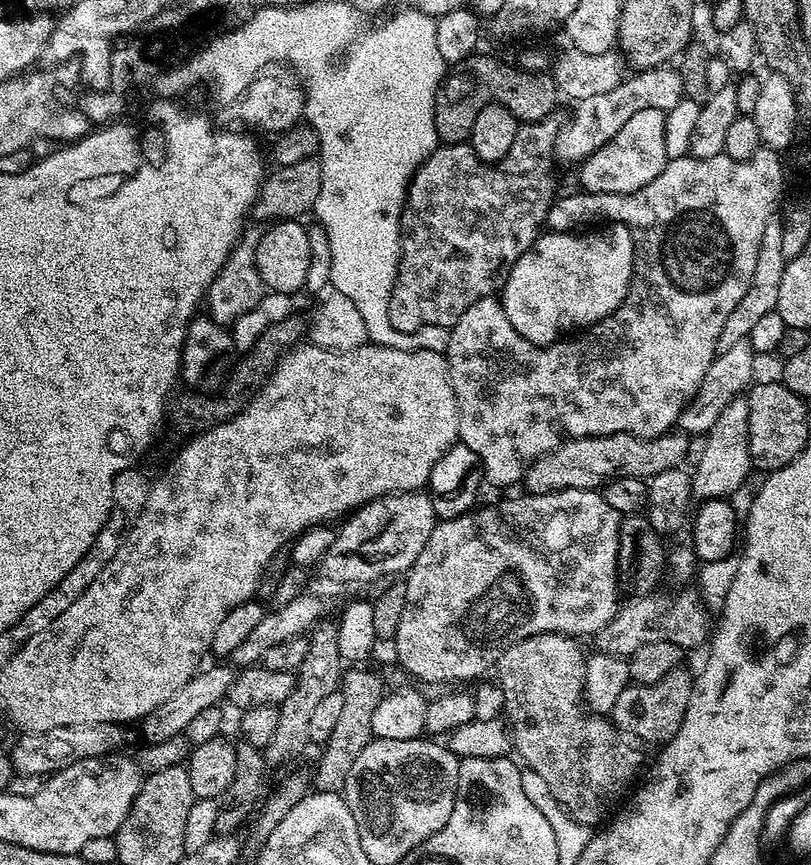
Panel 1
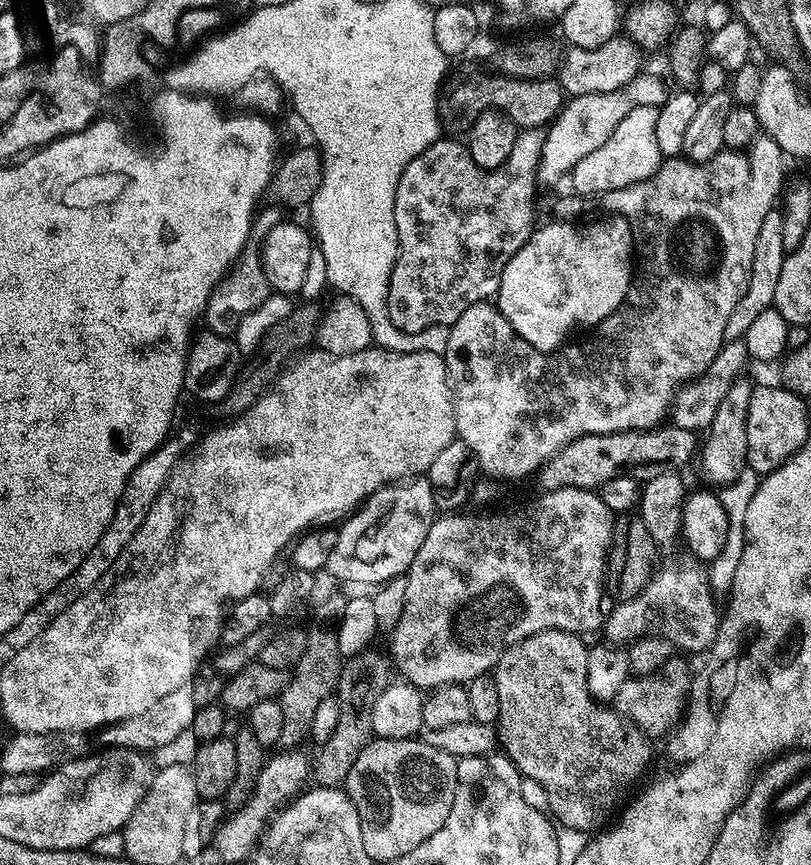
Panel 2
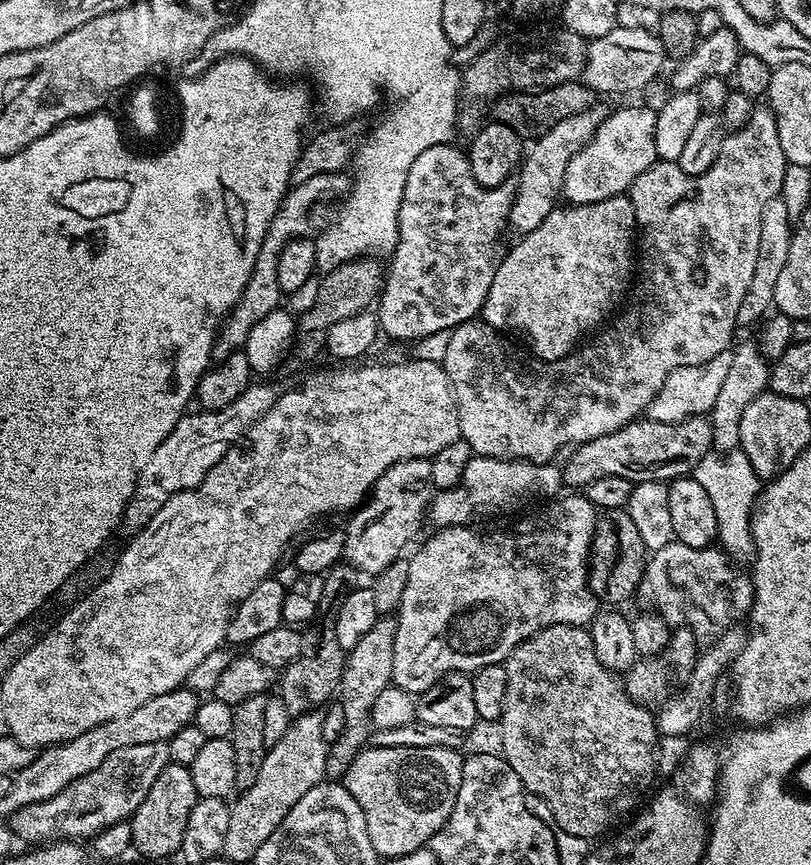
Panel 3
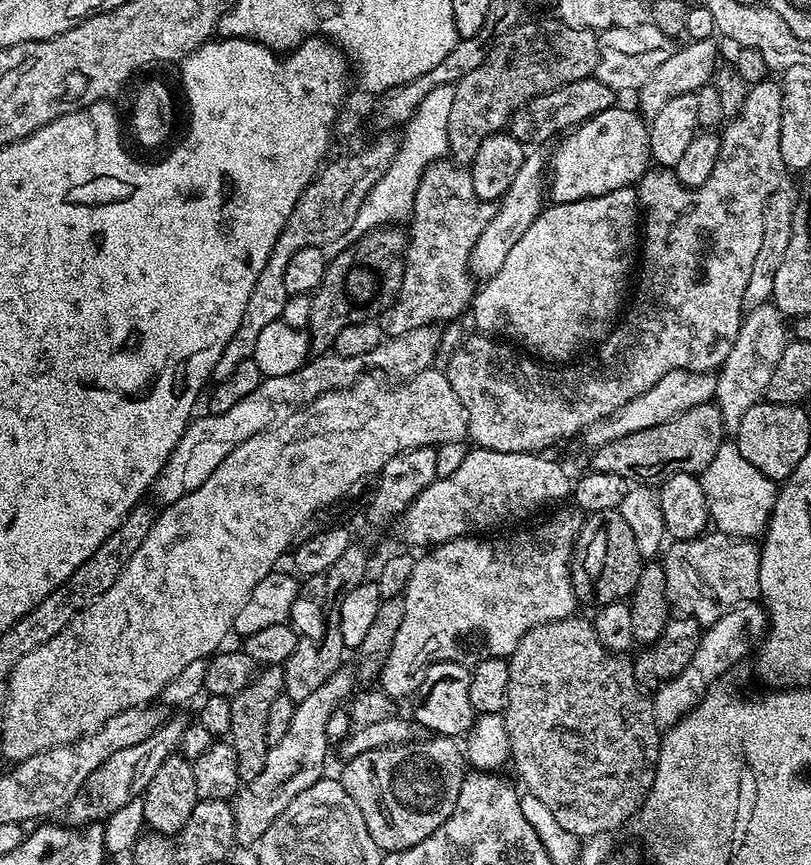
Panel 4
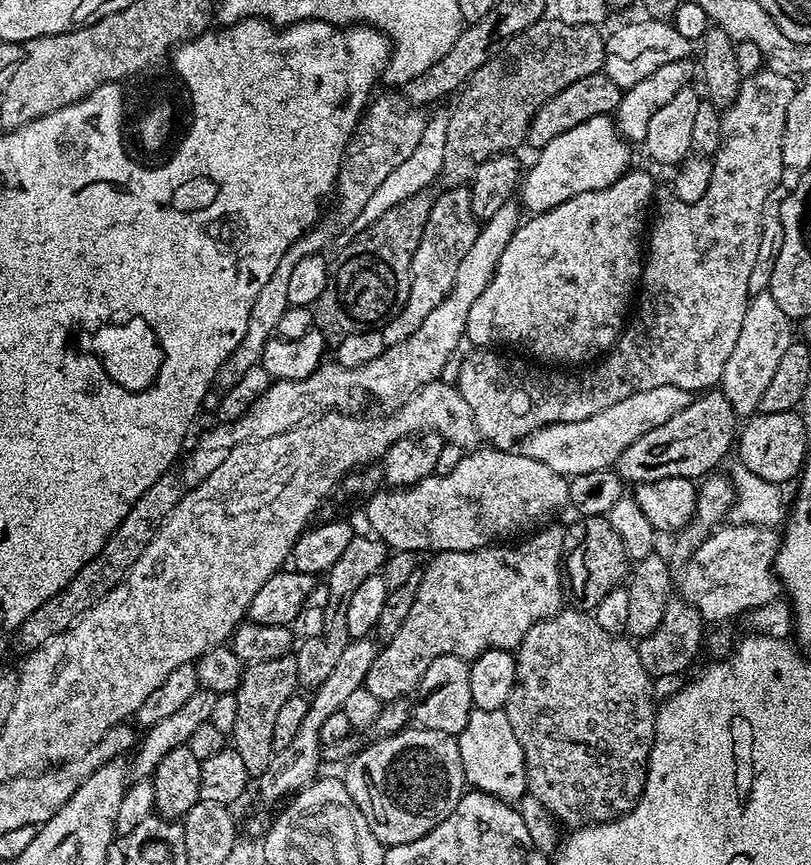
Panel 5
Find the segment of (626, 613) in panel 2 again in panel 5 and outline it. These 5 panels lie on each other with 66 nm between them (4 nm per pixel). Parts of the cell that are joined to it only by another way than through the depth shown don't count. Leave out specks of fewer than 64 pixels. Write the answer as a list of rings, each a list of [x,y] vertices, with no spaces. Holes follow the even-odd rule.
[[[725,523],[716,529],[694,550],[689,560],[683,561],[684,573],[678,576],[678,592],[683,599],[694,607],[704,617],[705,621],[732,620],[741,617],[752,609],[764,607],[781,595],[782,585],[776,578],[776,555],[780,549],[781,537],[775,527],[764,527],[754,524]]]

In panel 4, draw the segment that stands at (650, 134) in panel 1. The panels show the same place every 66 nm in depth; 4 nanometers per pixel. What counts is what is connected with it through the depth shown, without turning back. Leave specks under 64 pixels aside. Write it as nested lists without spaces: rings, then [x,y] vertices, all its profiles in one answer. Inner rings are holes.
[[[620,106],[603,110],[600,114],[594,114],[579,127],[572,128],[560,141],[562,142],[557,146],[556,153],[550,156],[550,179],[546,184],[547,195],[553,204],[578,202],[582,198],[594,198],[602,194],[610,194],[619,188],[635,185],[650,168],[648,124],[645,117],[636,110],[631,112],[630,109],[620,108]]]

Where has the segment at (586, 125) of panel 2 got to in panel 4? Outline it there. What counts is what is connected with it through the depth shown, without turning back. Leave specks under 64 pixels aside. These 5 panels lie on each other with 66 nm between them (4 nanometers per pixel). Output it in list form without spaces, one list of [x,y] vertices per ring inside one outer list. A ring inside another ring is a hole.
[[[532,150],[525,155],[522,162],[522,170],[518,170],[518,175],[514,177],[514,182],[510,190],[495,205],[490,222],[486,230],[478,236],[478,242],[474,244],[469,267],[473,277],[487,278],[498,274],[502,270],[502,262],[510,255],[510,250],[514,250],[514,245],[522,239],[522,234],[534,226],[534,218],[544,211],[546,207],[546,156],[542,151]]]

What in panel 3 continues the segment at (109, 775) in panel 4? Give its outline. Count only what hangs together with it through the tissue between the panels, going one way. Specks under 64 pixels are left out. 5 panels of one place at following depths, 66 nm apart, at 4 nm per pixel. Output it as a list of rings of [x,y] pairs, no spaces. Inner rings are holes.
[[[165,742],[122,746],[122,750],[114,750],[114,754],[110,754],[102,766],[66,786],[54,794],[54,798],[17,809],[10,817],[13,837],[17,841],[29,840],[32,846],[57,840],[87,841],[99,835],[104,828],[127,821],[138,810],[142,798],[150,794],[150,786],[154,786],[158,774],[169,762],[168,745]]]

